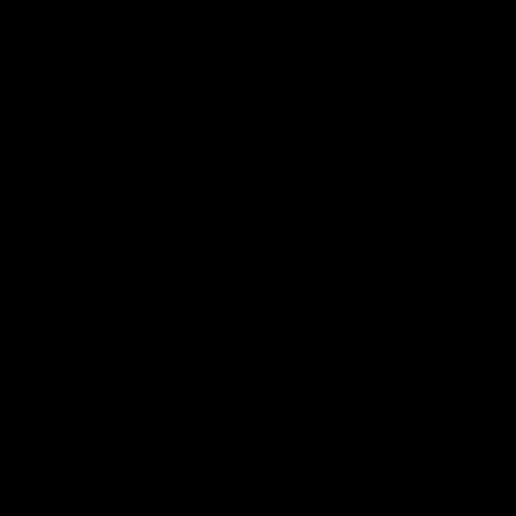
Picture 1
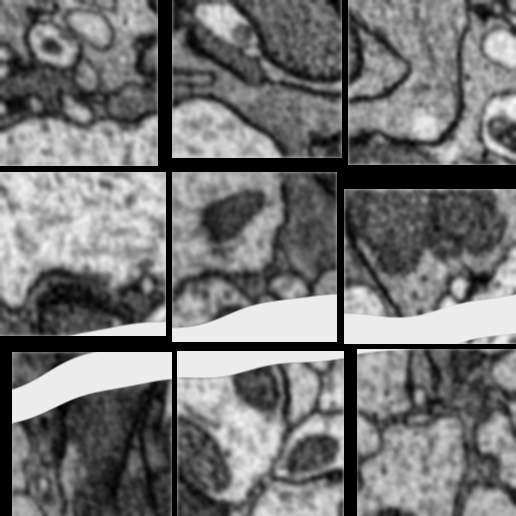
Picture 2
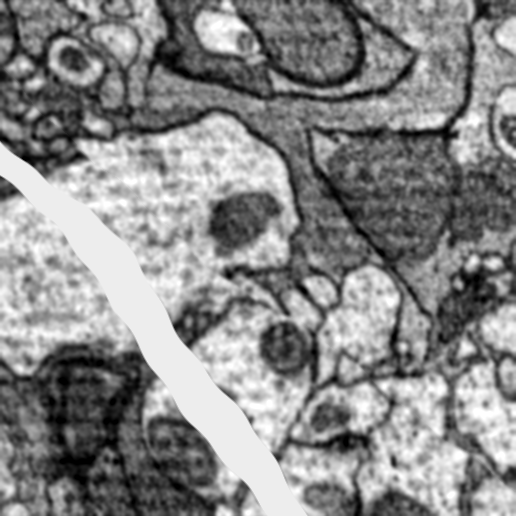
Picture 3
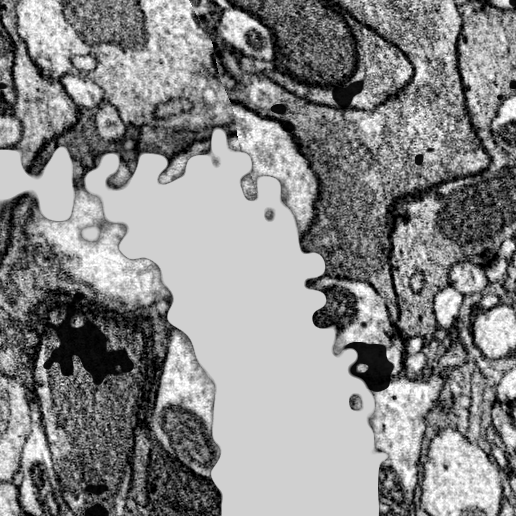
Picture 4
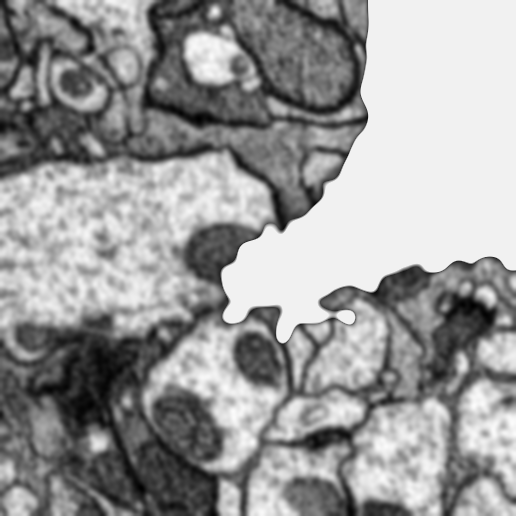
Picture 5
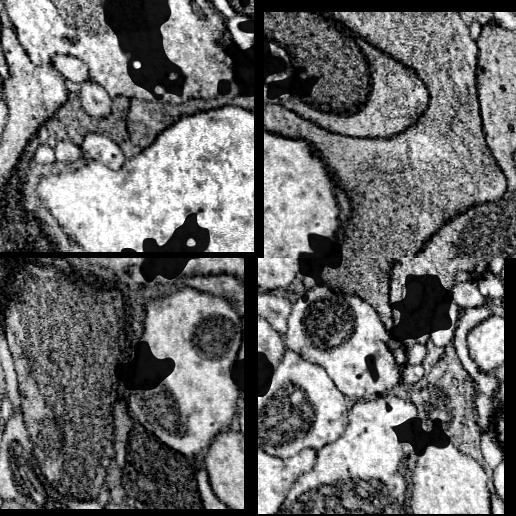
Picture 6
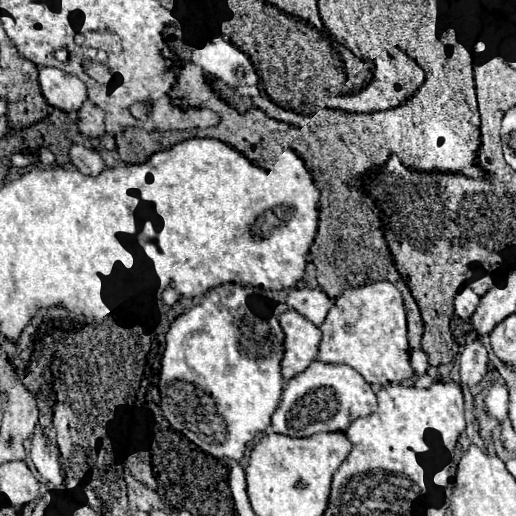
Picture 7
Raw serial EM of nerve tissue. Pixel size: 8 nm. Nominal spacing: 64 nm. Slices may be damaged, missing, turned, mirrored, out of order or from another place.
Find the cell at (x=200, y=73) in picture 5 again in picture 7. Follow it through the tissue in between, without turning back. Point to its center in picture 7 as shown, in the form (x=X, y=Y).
(x=221, y=59)

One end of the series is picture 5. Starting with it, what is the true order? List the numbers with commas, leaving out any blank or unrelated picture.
5, 3, 2, 7, 4, 6

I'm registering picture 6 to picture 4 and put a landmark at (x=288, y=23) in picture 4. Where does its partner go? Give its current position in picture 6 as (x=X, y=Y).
(x=301, y=50)

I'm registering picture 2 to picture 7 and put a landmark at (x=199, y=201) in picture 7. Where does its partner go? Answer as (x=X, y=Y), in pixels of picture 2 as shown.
(x=204, y=153)

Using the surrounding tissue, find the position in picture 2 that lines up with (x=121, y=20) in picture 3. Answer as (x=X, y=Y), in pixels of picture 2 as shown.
(x=99, y=10)

